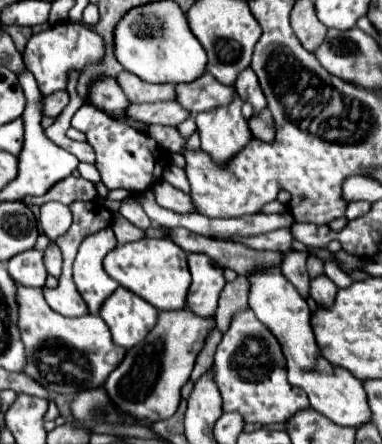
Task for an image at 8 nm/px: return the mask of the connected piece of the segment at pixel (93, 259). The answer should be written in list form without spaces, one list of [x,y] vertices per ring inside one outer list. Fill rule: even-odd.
[[[112,228],[94,232],[84,238],[74,260],[74,282],[80,296],[86,300],[90,314],[98,314],[102,302],[118,288],[118,282],[112,280],[102,268],[104,256],[116,248],[116,244]]]

